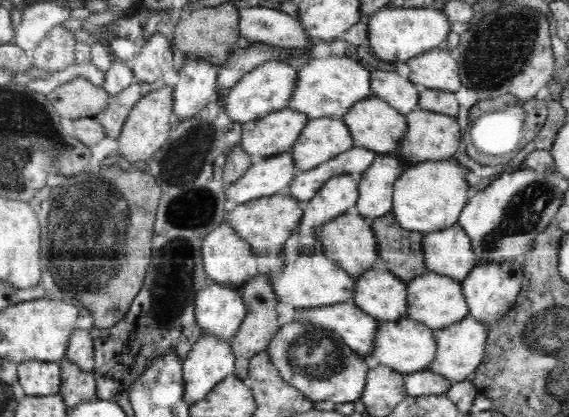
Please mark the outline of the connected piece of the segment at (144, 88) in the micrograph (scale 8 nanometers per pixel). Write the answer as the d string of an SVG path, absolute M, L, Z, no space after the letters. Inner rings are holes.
M135 81L128 88L122 90L122 92L113 95L107 107L94 115L104 125L104 131L106 131L108 138L117 140L123 123L126 122L133 106L154 89L156 89L156 85Z

